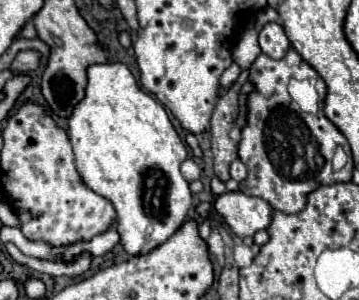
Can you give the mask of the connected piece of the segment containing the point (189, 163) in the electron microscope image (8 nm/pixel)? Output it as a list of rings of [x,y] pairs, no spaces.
[[[186,159],[180,169],[182,169],[182,175],[186,181],[196,181],[200,177],[200,167],[192,159]]]

